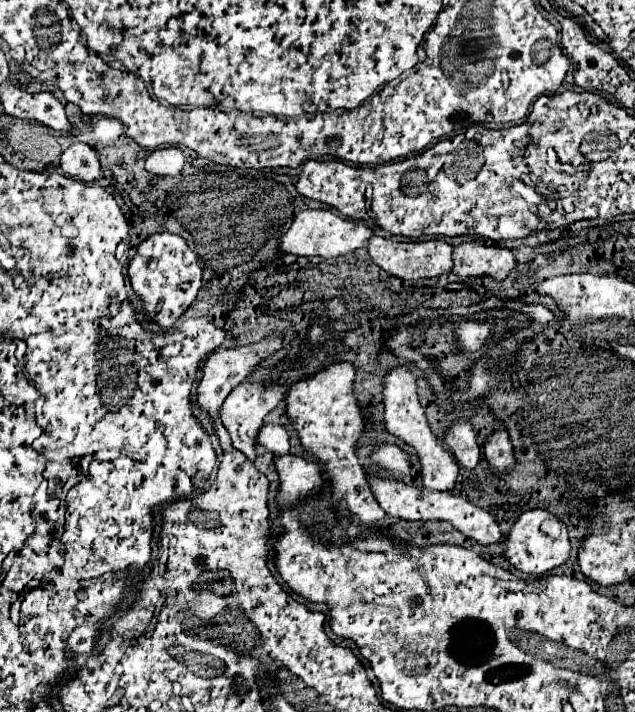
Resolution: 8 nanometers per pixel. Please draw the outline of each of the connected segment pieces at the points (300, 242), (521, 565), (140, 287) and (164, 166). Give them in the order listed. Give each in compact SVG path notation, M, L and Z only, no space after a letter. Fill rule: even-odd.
M305 209L293 219L293 225L281 237L279 251L291 253L291 255L313 255L313 257L329 259L329 257L339 257L339 255L351 253L359 247L365 247L371 235L373 235L373 231L359 221L343 219L327 209Z
M533 509L533 511L525 511L521 513L521 517L511 525L509 529L509 535L505 539L505 547L501 551L501 555L519 571L527 573L527 575L535 575L535 577L541 577L545 575L547 571L563 565L567 559L569 559L569 551L571 551L571 545L569 545L569 537L567 537L567 531L563 529L563 533L559 537L547 537L539 525L549 517L549 513L545 509Z
M157 233L137 247L137 255L129 265L131 287L143 301L143 313L165 329L171 329L201 289L201 267L197 255L185 239L173 233Z
M165 147L153 151L147 161L145 169L155 175L179 175L183 169L183 153L177 147Z

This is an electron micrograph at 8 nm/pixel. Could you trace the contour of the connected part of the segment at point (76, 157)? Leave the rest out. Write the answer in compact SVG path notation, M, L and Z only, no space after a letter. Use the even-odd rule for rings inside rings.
M73 143L61 155L61 169L65 175L79 181L95 181L101 175L101 165L95 149L85 143Z

